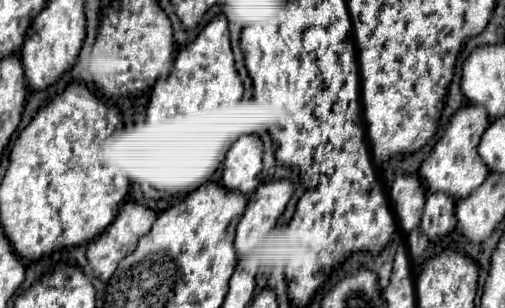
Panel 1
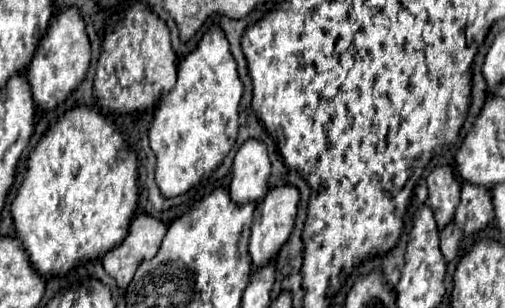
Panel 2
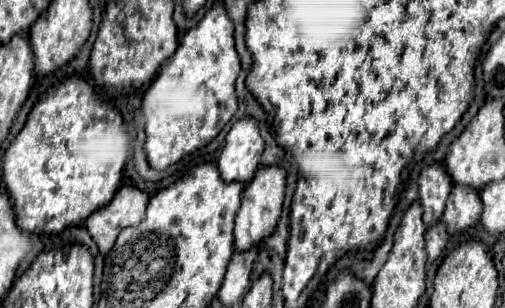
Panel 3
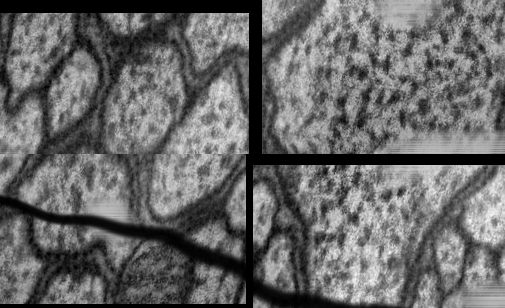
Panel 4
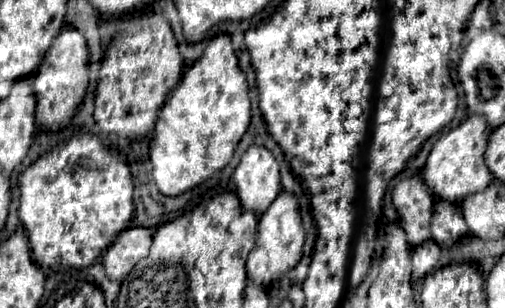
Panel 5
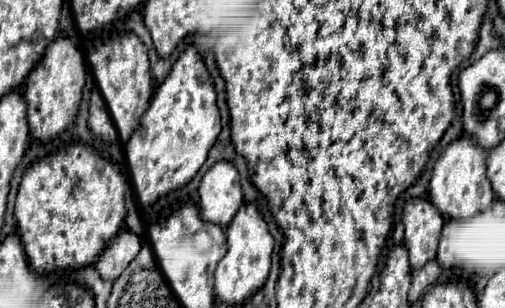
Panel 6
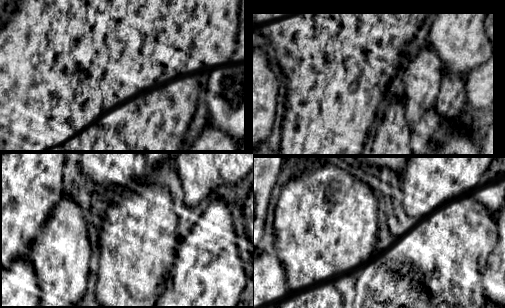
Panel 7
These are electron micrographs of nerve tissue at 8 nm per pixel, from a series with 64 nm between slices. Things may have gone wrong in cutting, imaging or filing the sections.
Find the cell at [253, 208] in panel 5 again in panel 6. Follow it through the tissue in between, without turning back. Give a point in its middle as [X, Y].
[221, 188]

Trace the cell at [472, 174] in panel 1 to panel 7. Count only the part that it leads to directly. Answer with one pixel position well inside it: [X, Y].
[458, 36]

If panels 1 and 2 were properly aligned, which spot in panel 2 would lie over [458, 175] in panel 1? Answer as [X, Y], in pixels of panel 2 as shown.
[489, 160]

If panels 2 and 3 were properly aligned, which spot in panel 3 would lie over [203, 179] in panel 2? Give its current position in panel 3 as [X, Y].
[194, 151]

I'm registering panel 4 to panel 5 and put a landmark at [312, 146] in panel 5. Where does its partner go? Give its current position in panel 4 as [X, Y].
[310, 184]

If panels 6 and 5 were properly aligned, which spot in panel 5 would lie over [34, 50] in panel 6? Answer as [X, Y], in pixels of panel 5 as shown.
[41, 49]

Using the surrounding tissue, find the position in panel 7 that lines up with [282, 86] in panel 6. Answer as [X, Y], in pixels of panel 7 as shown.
[46, 85]

